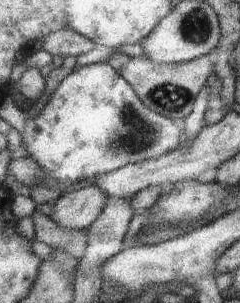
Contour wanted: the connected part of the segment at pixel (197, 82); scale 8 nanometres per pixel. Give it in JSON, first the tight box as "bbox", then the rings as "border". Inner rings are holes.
{"bbox":[121,55,214,122],"border":[[[209,55],[198,57],[197,59],[183,63],[157,63],[151,61],[147,56],[129,59],[121,74],[133,87],[143,105],[163,117],[170,120],[182,122],[191,112],[194,111],[195,100],[199,93],[203,91],[208,78],[213,73],[214,65],[209,59]]]}

